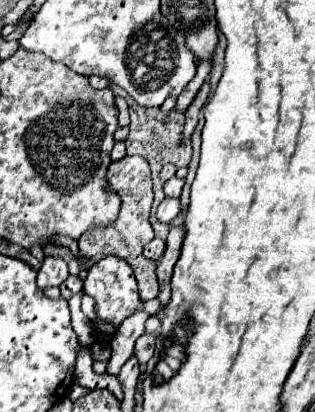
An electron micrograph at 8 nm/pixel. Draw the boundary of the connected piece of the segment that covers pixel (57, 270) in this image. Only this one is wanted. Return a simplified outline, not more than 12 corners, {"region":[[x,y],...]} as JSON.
{"region":[[45,257],[37,287],[59,287],[69,277],[61,257]]}

